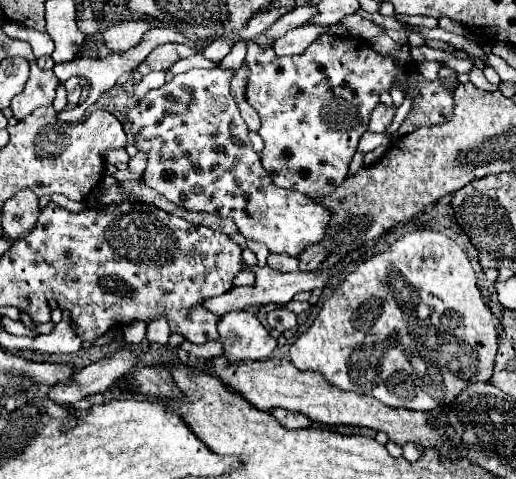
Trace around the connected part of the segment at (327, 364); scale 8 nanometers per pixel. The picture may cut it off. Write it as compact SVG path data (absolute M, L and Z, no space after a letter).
M415 229L386 251L362 261L354 273L344 275L312 327L290 347L290 361L300 371L322 373L344 391L372 395L390 407L430 411L454 401L466 385L488 383L494 373L496 349L498 319L482 301L466 253L442 233Z

